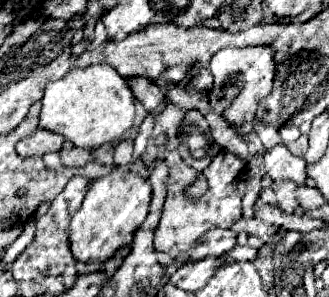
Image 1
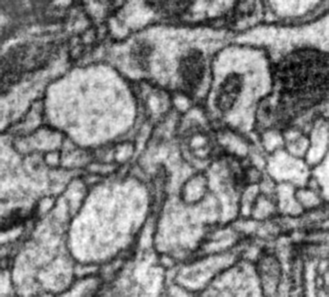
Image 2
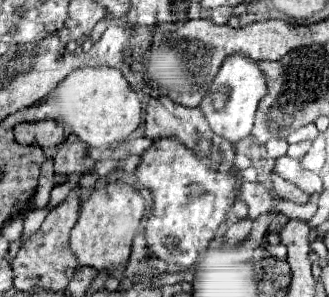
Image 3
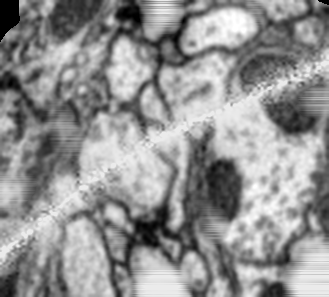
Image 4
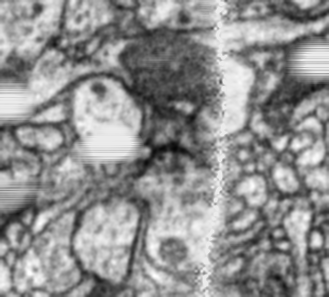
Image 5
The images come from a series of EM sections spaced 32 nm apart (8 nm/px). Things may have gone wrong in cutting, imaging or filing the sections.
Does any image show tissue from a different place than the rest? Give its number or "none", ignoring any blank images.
4

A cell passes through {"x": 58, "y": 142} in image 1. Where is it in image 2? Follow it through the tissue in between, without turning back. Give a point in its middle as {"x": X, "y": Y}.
{"x": 45, "y": 140}

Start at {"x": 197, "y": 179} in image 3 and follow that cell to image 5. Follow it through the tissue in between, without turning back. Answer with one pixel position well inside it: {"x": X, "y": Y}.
{"x": 182, "y": 232}

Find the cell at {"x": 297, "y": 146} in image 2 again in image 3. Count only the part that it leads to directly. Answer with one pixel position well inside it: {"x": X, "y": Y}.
{"x": 295, "y": 151}

